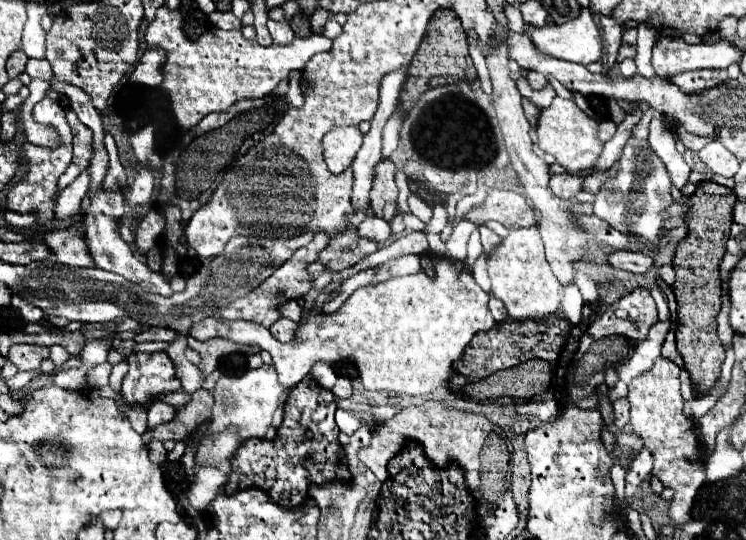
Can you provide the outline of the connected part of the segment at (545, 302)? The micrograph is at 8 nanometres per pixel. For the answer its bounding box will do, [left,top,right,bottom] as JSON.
[487,226,566,320]

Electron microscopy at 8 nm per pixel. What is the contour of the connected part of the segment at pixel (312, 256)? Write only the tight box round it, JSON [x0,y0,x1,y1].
[221,232,329,328]

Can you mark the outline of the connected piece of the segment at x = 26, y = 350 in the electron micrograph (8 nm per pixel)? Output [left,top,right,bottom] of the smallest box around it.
[7,344,49,370]

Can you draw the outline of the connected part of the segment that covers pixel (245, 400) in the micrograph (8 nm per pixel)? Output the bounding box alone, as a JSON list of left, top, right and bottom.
[207,366,283,444]

